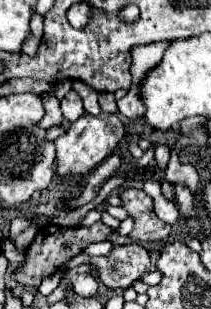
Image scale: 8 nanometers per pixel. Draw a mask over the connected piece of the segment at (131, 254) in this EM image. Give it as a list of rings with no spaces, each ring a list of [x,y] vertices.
[[[131,242],[125,246],[115,246],[109,256],[103,258],[89,258],[85,254],[79,254],[67,262],[65,268],[75,268],[83,262],[91,262],[99,270],[99,278],[105,286],[117,290],[117,288],[129,288],[135,280],[139,280],[143,274],[149,272],[149,252],[147,248]]]

